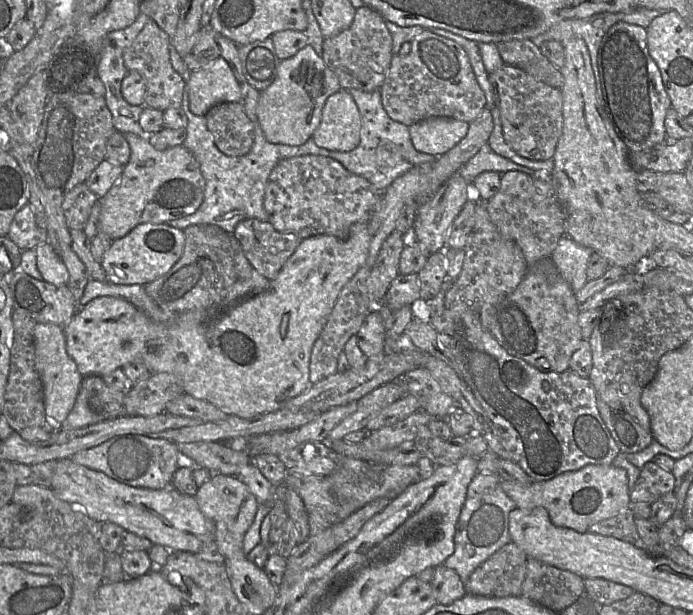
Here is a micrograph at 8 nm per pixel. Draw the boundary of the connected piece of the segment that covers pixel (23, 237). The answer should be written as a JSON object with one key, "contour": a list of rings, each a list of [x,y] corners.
{"contour":[[[30,204],[15,214],[7,237],[22,251],[34,250],[36,246],[47,242],[47,232],[37,226]]]}

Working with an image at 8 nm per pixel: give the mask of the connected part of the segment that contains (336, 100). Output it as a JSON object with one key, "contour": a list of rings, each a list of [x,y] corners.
{"contour":[[[340,89],[326,100],[321,122],[311,138],[320,148],[349,152],[358,146],[360,132],[358,107],[348,90]]]}

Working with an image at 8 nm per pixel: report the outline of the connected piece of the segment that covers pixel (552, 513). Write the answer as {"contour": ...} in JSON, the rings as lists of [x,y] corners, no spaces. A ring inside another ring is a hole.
{"contour":[[[589,464],[549,480],[533,481],[529,485],[505,480],[501,487],[520,509],[530,511],[543,507],[555,526],[571,528],[580,533],[587,532],[590,525],[614,517],[631,506],[627,472],[612,464]]]}

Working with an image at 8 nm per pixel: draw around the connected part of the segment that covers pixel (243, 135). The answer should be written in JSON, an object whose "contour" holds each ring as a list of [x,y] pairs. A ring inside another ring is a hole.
{"contour":[[[239,102],[219,103],[205,115],[218,150],[228,157],[248,154],[254,143],[254,123]]]}

